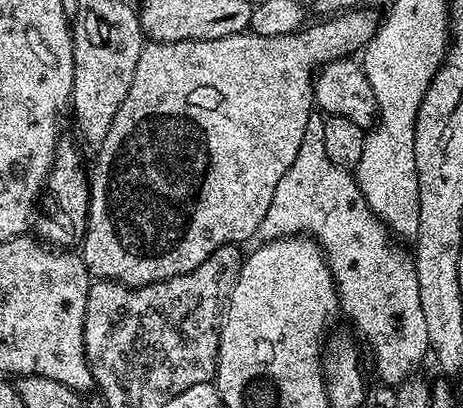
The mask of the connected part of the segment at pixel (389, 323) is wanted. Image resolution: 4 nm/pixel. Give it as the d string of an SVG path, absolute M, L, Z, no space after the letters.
M316 113L312 114L310 121L306 121L306 133L302 137L302 146L298 148L298 157L294 157L294 165L282 173L282 181L278 181L278 189L274 189L270 209L266 209L266 217L262 217L262 225L258 225L255 238L260 243L269 243L271 239L282 239L286 235L311 237L320 244L335 281L339 306L366 341L372 353L377 379L389 389L400 386L411 376L414 365L429 352L414 261L407 252L405 254L393 245L387 227L362 197L353 172L349 168L334 165L334 161L326 157L324 119Z

